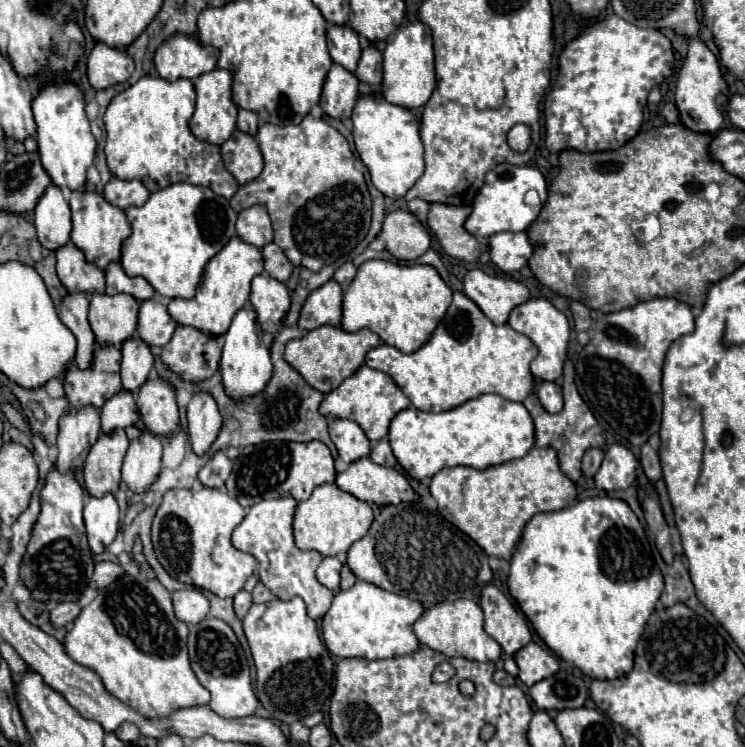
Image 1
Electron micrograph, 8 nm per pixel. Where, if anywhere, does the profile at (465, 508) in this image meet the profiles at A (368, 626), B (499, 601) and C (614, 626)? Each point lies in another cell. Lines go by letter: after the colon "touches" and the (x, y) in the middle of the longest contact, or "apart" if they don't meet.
A: apart
B: apart
C: touches (532, 517)

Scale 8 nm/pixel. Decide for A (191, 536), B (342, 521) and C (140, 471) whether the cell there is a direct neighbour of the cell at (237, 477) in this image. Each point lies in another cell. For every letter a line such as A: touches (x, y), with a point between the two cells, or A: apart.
A: touches (235, 499)
B: touches (315, 488)
C: apart

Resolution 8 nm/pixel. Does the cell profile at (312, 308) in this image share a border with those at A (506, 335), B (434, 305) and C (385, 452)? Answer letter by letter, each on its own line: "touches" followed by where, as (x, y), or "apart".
A: apart
B: touches (341, 307)
C: apart

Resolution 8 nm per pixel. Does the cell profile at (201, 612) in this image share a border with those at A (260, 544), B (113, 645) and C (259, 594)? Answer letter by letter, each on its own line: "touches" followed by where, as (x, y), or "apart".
A: apart
B: touches (175, 614)
C: apart

